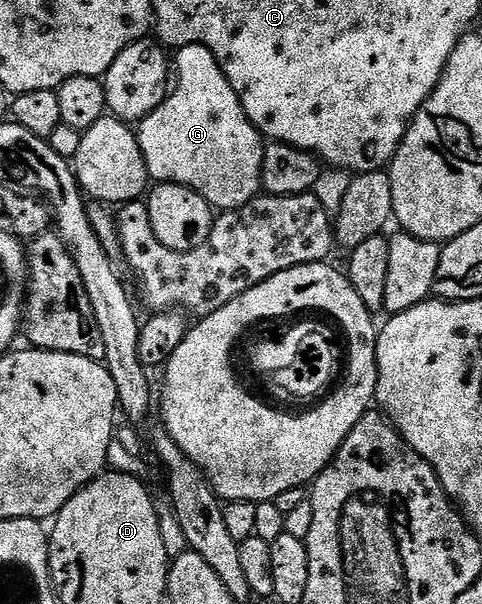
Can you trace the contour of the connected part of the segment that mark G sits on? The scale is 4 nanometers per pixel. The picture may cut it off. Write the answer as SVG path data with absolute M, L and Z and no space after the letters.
M191 44L175 53L174 87L151 114L139 121L138 135L148 174L153 181L186 186L206 198L206 202L216 210L241 208L261 195L265 137L250 122L238 94L234 94L234 86L230 86L222 66L206 46Z

